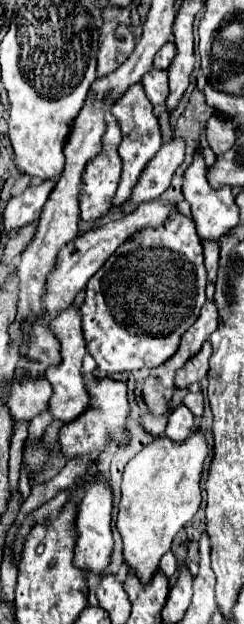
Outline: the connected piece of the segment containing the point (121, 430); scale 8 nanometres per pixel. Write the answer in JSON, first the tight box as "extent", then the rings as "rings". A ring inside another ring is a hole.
{"extent":[59,377,129,461],"rings":[[[95,377],[85,381],[87,393],[89,393],[89,407],[83,411],[77,419],[65,423],[59,431],[59,447],[67,461],[81,459],[85,455],[91,455],[93,451],[99,451],[99,455],[107,447],[123,449],[129,445],[129,433],[127,433],[127,415],[129,415],[129,395],[127,395],[127,383],[113,381],[111,377]]]}

